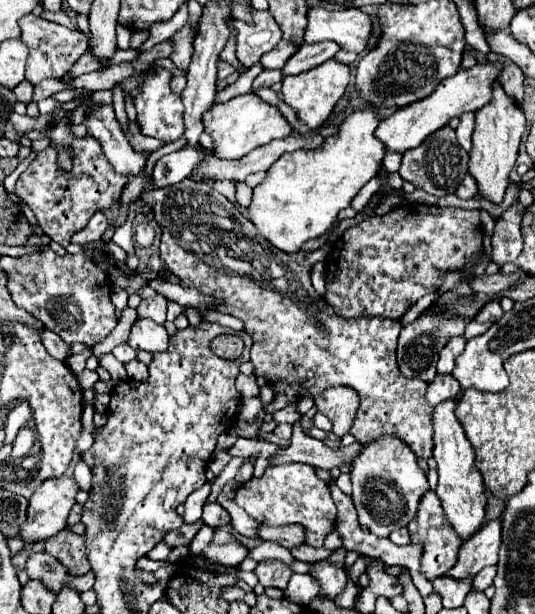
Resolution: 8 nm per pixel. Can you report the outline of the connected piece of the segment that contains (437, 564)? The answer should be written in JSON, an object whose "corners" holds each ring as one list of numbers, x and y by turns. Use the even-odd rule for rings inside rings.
{"corners":[[426,492,420,500,416,516,408,522,408,532,410,532,410,544,418,542,422,546,422,562,420,562,420,572,426,580,434,580,438,576,444,576,446,570,450,570,458,558,458,550,462,546,462,540,454,534,454,530,446,524,440,500,434,492]]}

